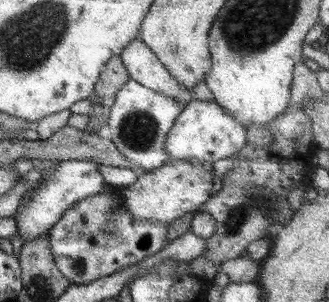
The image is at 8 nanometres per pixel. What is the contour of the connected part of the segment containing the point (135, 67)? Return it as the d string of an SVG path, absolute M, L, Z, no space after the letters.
M136 38L125 46L120 58L126 64L126 70L130 72L131 78L138 83L172 97L184 105L192 100L192 94L182 84L178 84L178 80L168 72L168 68L142 39Z

